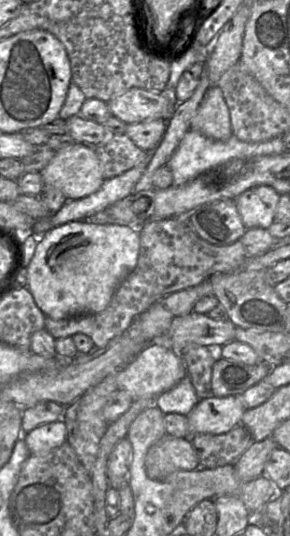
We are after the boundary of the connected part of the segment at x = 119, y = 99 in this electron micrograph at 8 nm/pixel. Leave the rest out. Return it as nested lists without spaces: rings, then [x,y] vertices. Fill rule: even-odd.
[[[131,88],[106,102],[111,114],[126,124],[155,119],[169,120],[176,109],[162,92]]]

